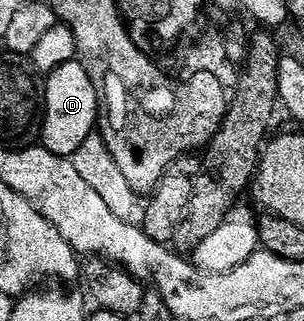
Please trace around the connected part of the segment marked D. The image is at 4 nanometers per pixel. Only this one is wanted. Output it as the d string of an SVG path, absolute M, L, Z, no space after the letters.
M75 59L66 62L45 78L41 144L49 153L57 157L73 158L80 143L84 143L84 139L95 132L99 121L100 93L81 61Z

